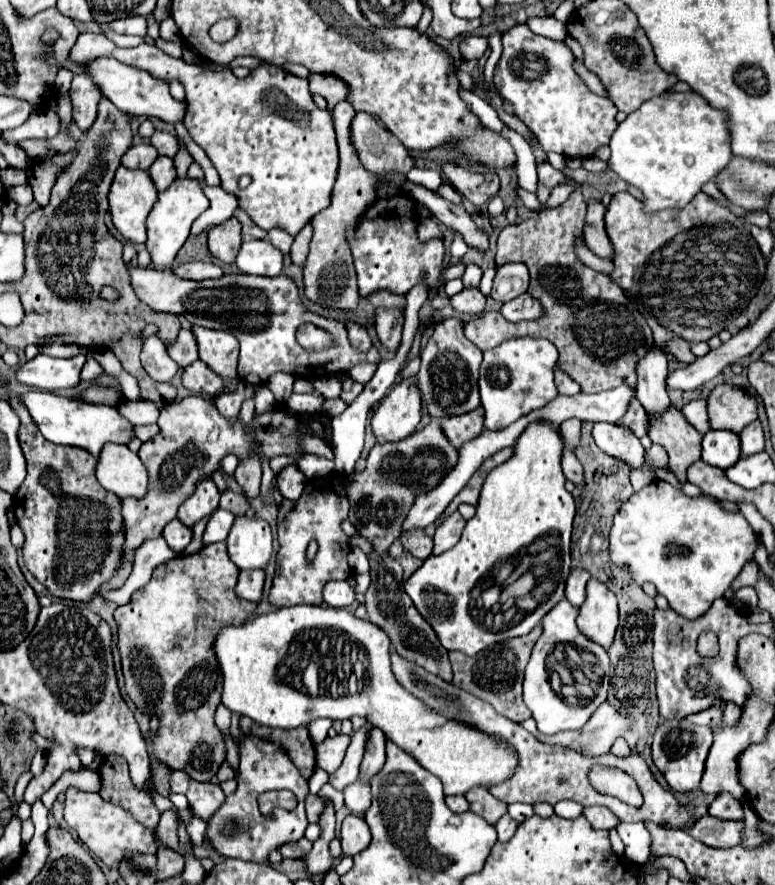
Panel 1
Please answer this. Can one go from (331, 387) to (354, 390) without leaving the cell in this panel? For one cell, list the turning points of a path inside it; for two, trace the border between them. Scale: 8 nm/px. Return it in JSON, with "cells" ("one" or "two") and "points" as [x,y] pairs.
{"cells":"two","points":[[338,375],[338,377],[341,378],[341,380],[343,380],[343,389],[340,397]]}

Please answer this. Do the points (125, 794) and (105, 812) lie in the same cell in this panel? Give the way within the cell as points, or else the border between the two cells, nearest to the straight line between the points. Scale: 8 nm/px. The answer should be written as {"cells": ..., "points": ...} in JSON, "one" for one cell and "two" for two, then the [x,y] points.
{"cells":"two","points":[[99,793],[106,801],[129,811],[130,815],[142,825],[155,828]]}

